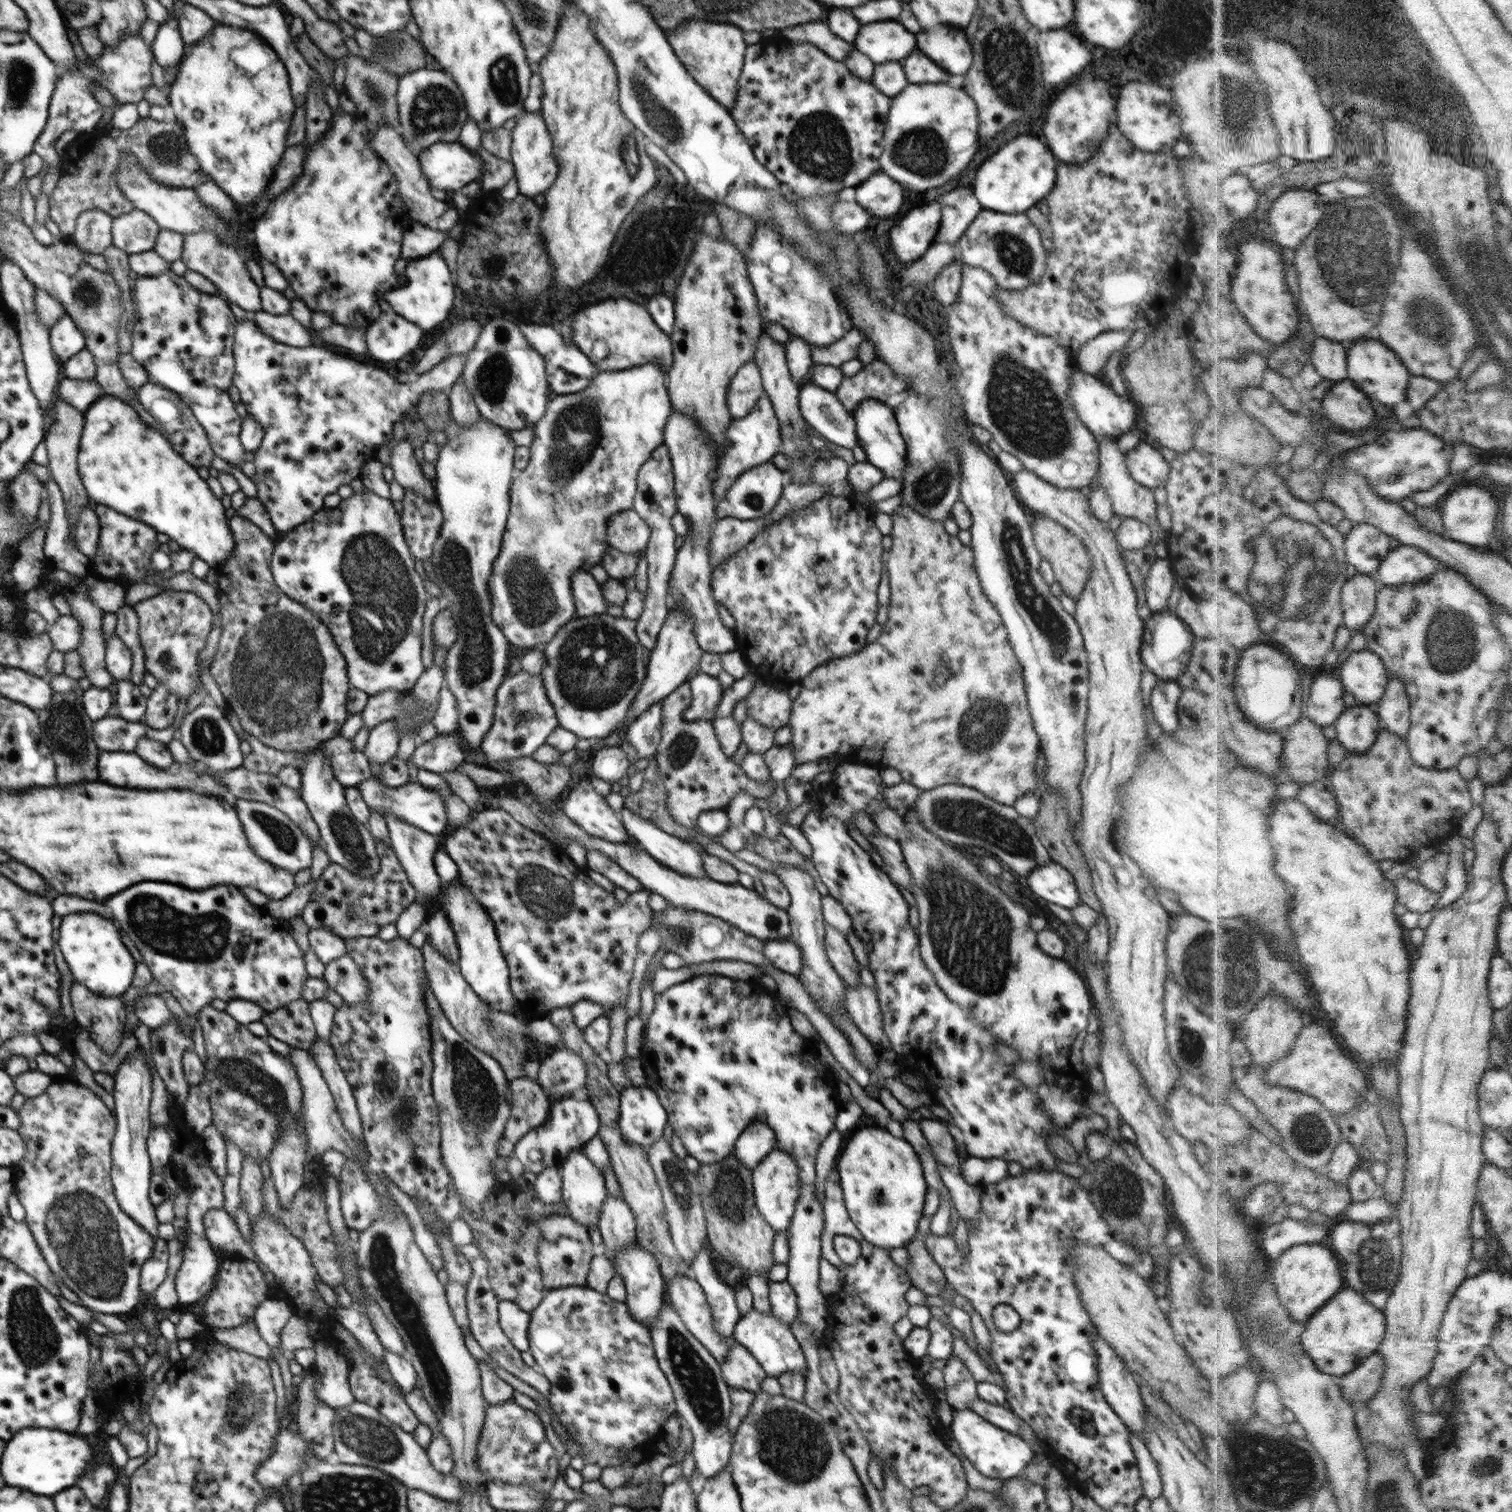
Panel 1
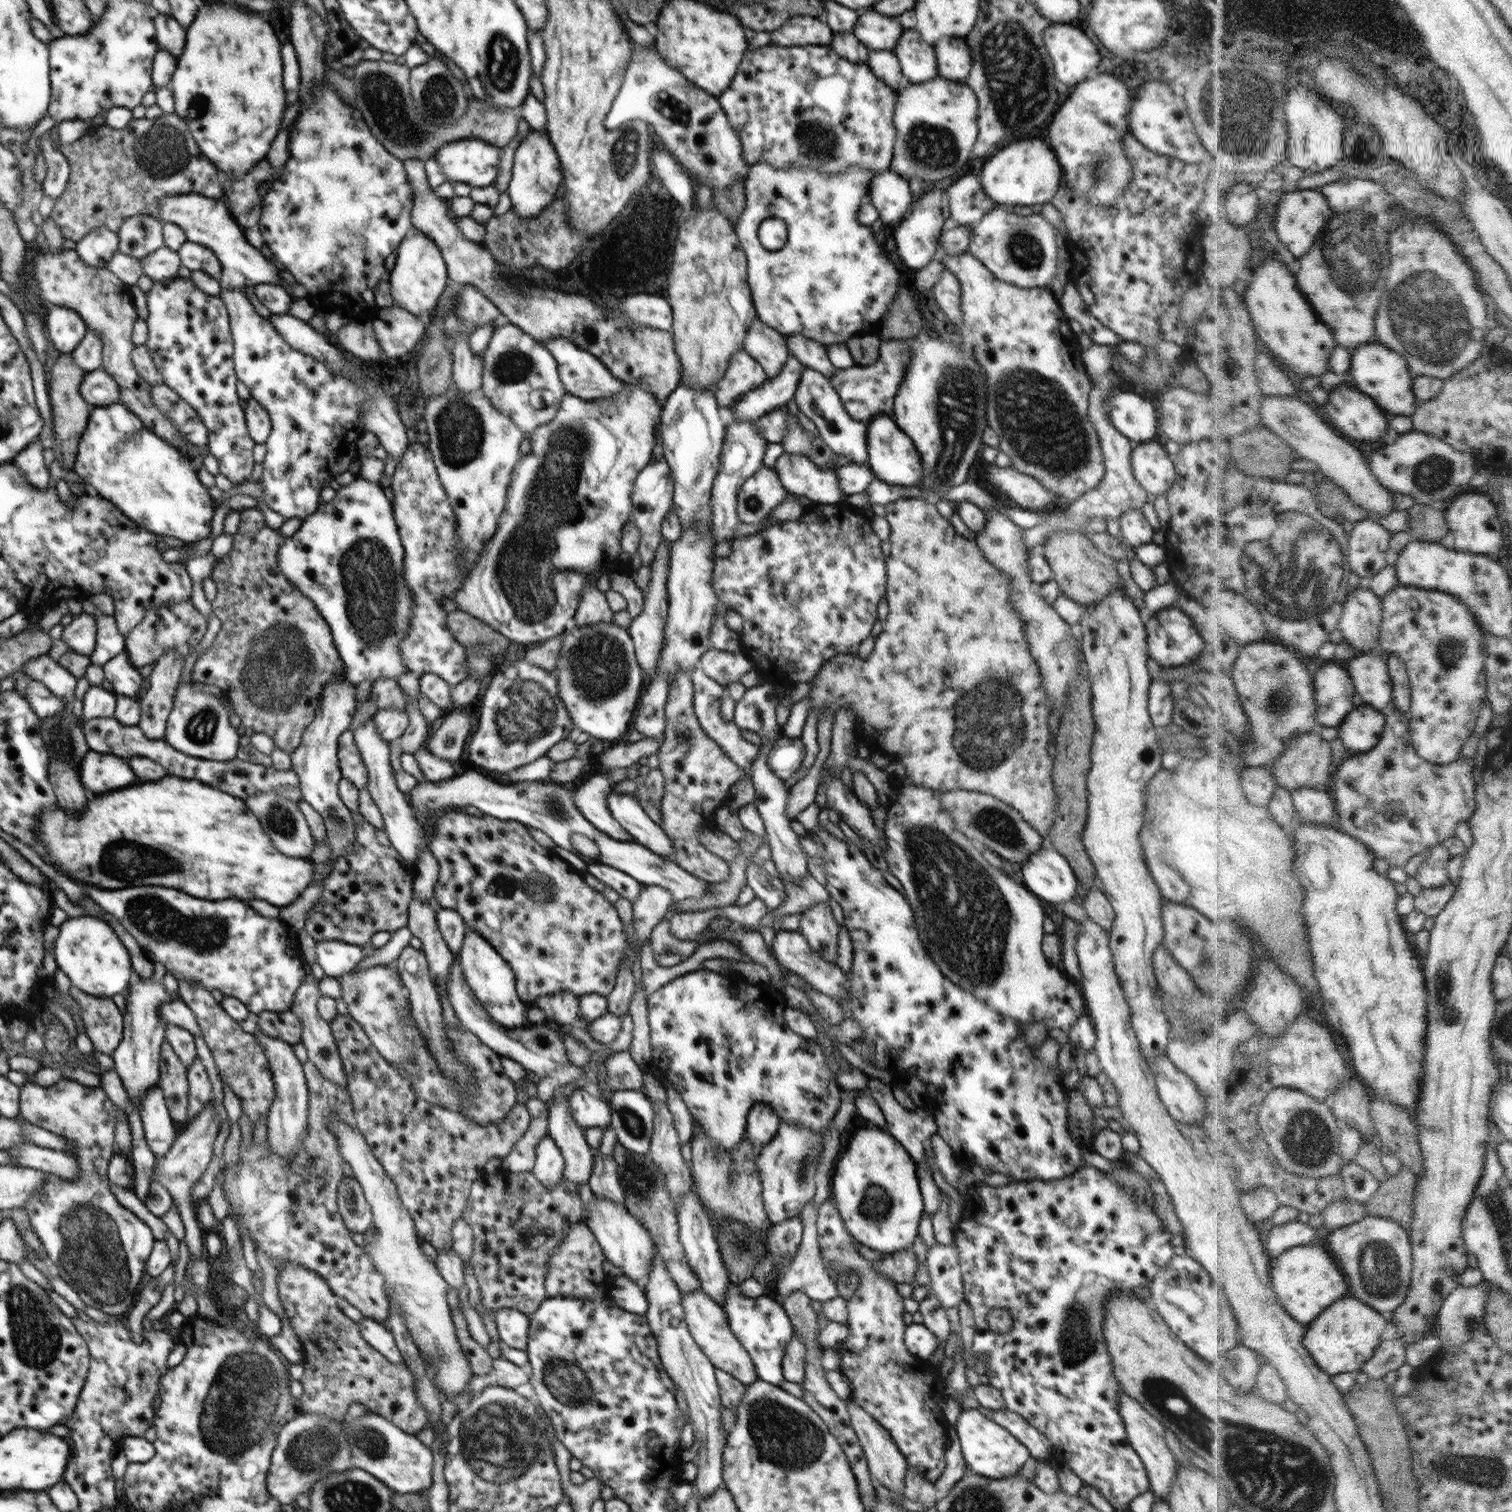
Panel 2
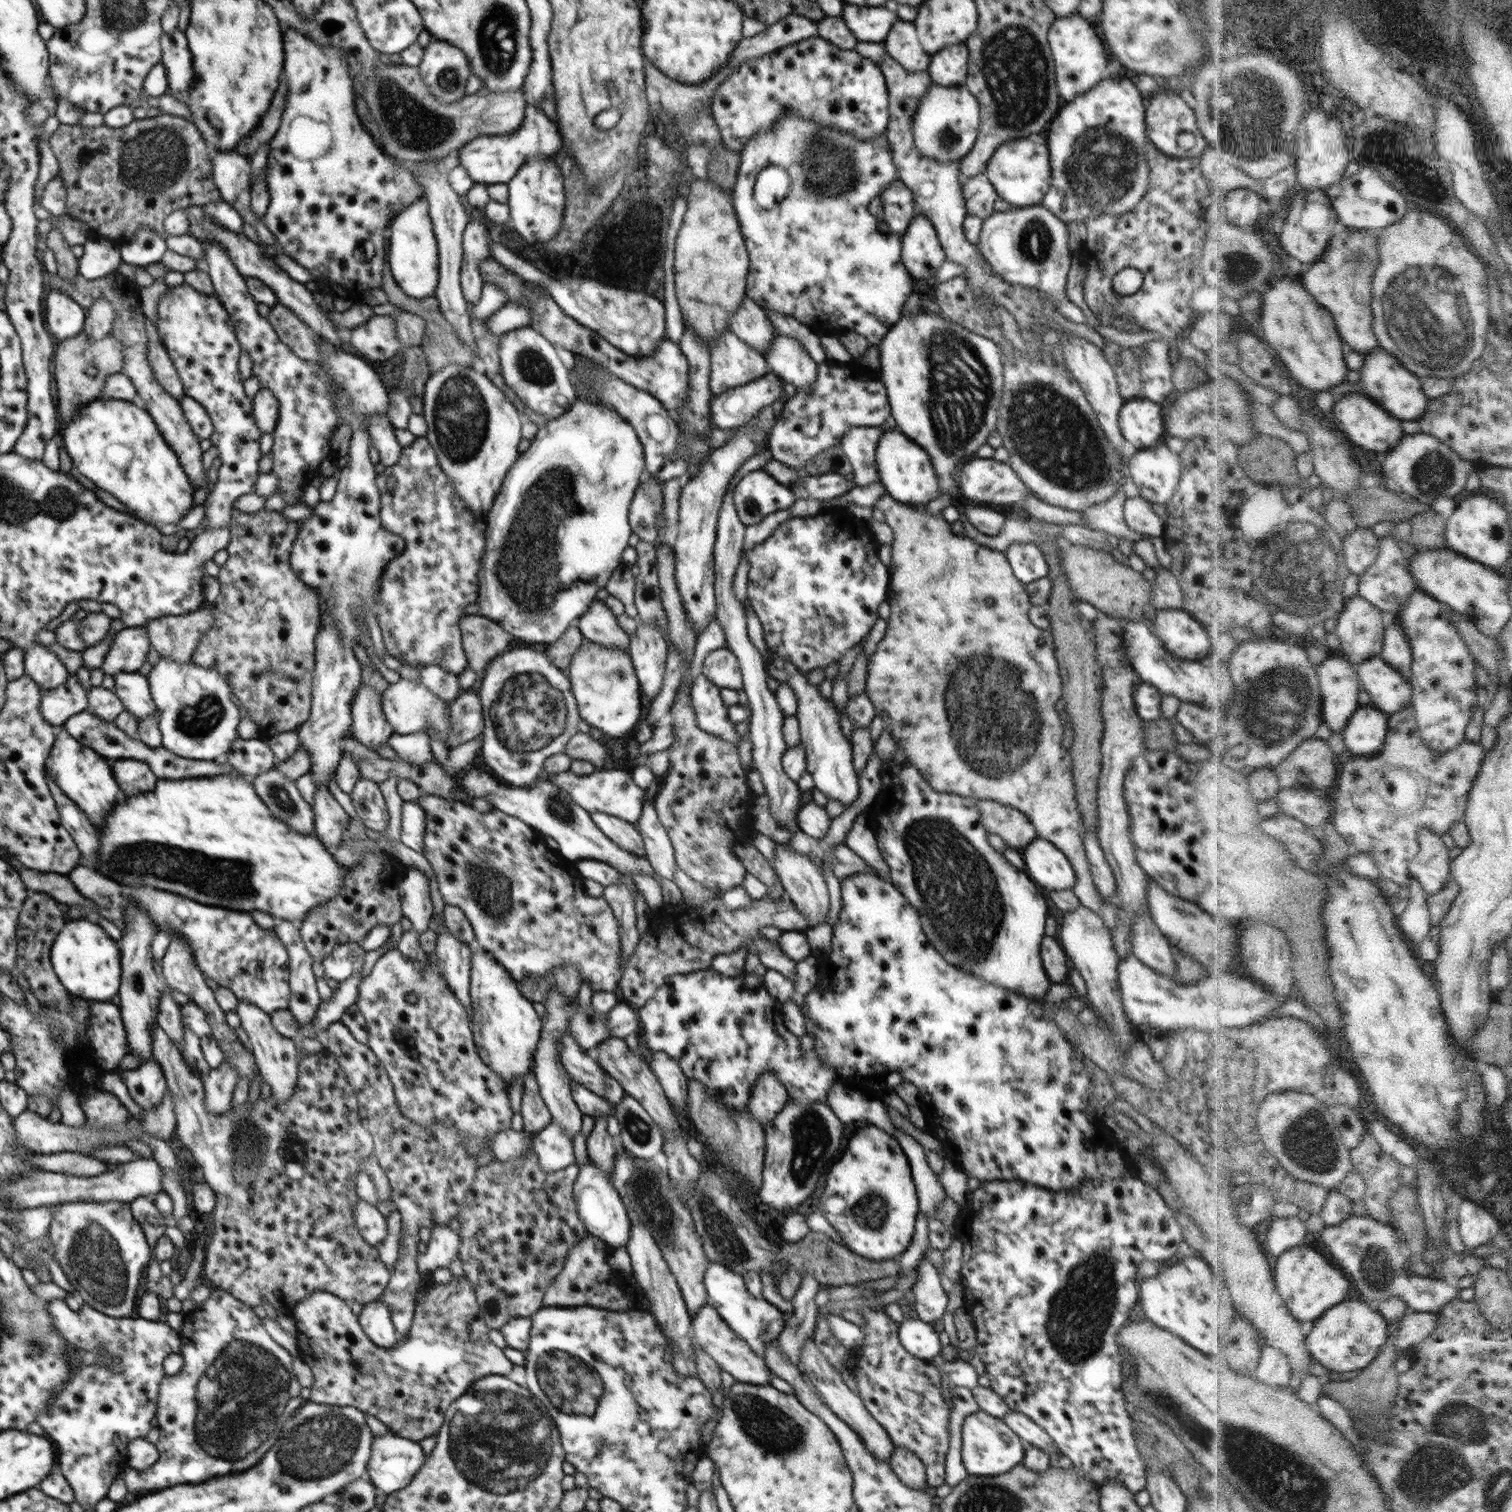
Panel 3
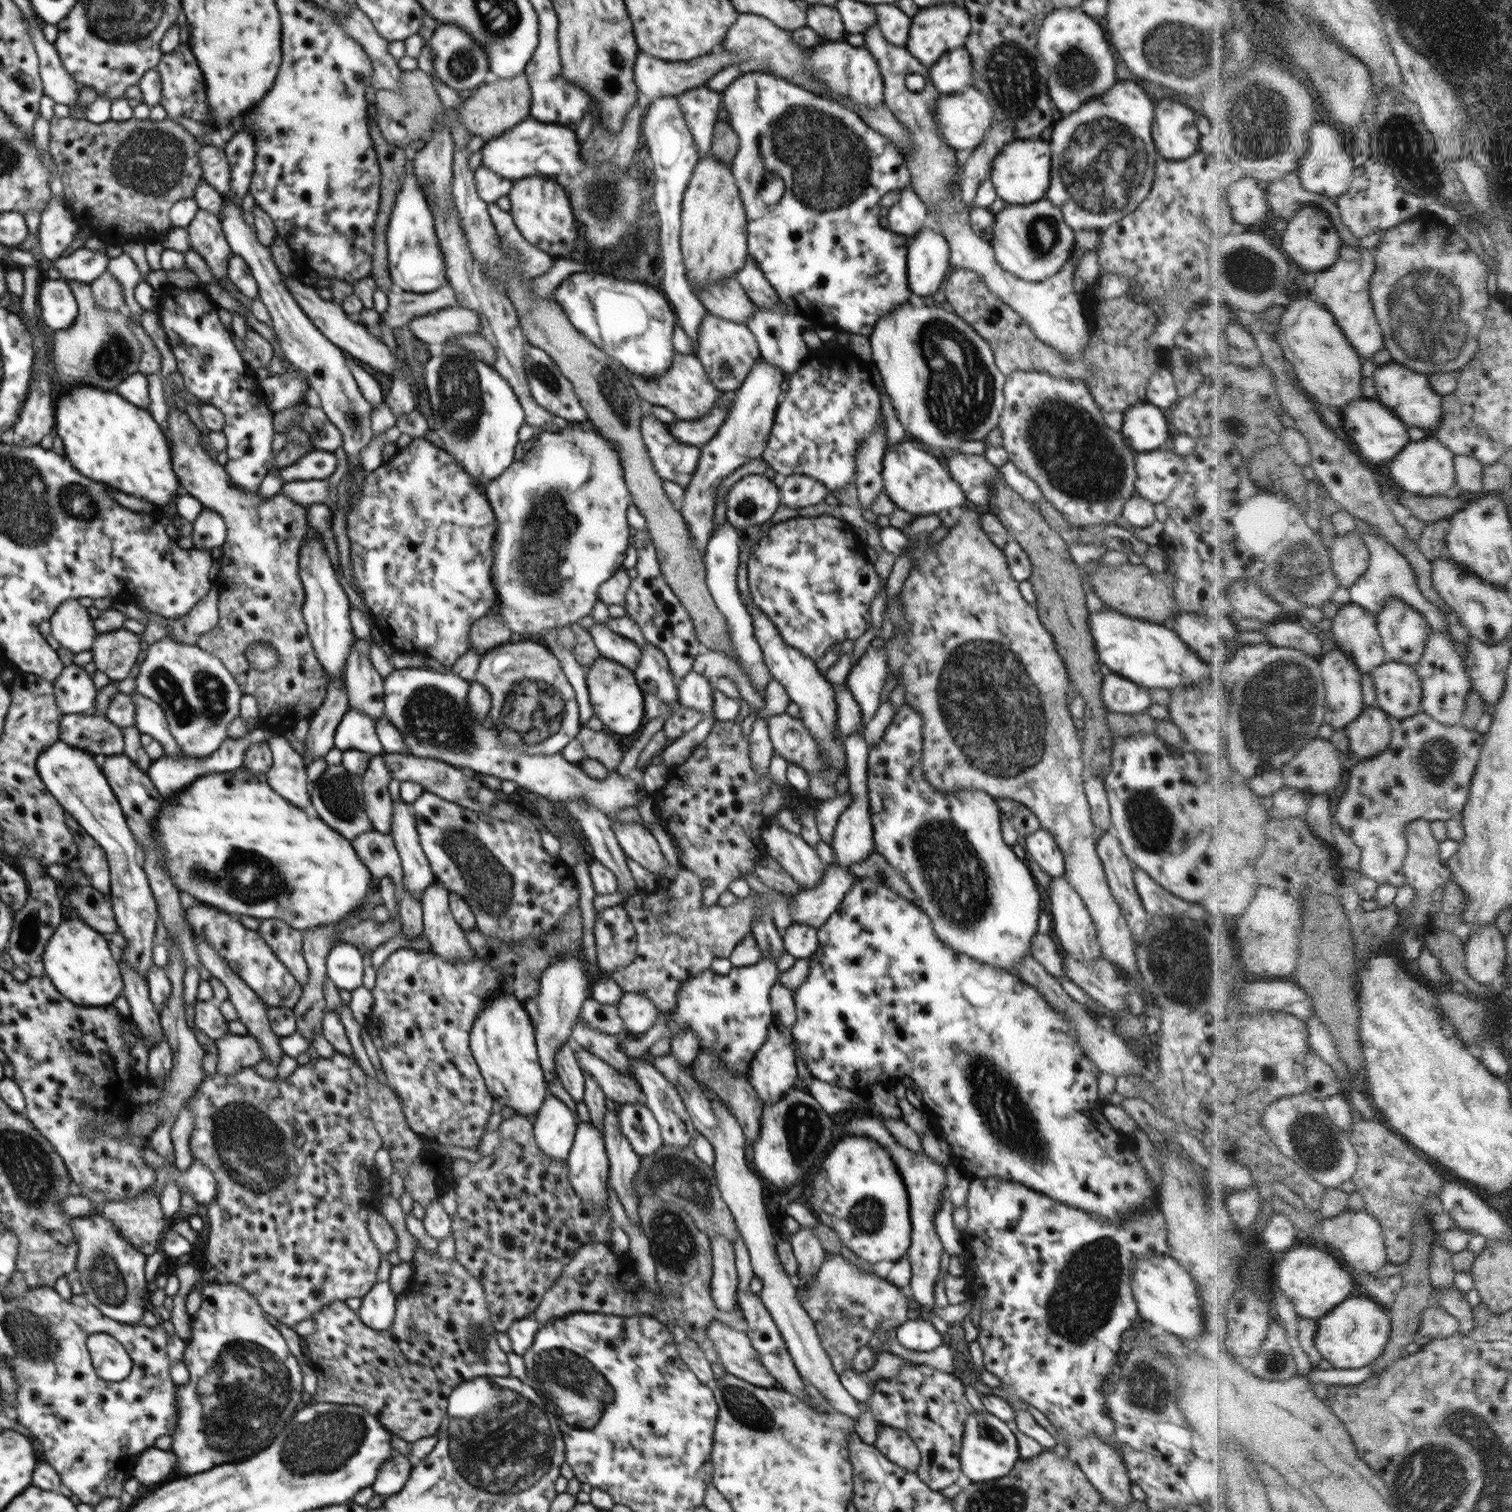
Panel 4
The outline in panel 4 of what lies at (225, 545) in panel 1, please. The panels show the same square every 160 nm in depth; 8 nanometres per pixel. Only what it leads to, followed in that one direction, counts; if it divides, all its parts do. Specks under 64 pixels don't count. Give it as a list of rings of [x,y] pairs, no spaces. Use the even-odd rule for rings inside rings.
[[[75,386],[61,391],[54,418],[65,457],[80,474],[124,494],[146,498],[157,507],[163,508],[179,496],[167,438],[146,409],[124,400],[114,390]]]

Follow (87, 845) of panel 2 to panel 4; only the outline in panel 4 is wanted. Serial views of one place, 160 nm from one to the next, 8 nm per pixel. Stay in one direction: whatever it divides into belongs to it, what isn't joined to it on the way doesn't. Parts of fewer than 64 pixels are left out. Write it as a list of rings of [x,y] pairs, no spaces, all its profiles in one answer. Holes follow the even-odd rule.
[[[244,766],[234,771],[226,773],[215,772],[209,773],[204,777],[198,778],[196,782],[189,784],[184,792],[180,792],[176,798],[172,798],[170,802],[163,802],[162,810],[155,818],[156,824],[156,841],[159,848],[163,850],[165,859],[163,860],[163,869],[170,877],[173,885],[182,893],[192,895],[194,899],[202,901],[205,905],[221,909],[225,913],[235,913],[238,915],[252,916],[259,919],[277,918],[292,925],[292,928],[305,931],[307,928],[329,925],[342,919],[345,919],[356,912],[362,910],[364,898],[368,892],[369,882],[374,879],[373,874],[369,871],[370,866],[362,858],[358,858],[352,842],[344,837],[340,837],[338,832],[332,831],[330,826],[326,825],[323,820],[318,817],[308,816],[304,810],[296,807],[290,801],[280,797],[270,788],[266,781],[265,774],[256,775]]]

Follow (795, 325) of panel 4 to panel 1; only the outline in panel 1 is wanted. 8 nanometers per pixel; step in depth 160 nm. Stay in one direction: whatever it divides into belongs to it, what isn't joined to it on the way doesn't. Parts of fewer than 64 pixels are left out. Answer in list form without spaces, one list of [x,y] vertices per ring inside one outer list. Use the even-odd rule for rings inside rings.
[[[813,382],[802,384],[798,404],[802,418],[824,439],[853,450],[859,444],[853,413],[844,408],[836,393],[828,392]]]

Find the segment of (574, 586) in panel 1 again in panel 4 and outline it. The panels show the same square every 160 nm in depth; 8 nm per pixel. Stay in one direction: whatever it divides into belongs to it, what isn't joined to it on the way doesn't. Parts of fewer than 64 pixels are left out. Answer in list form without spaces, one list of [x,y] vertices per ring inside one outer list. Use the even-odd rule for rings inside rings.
[[[594,623],[589,633],[602,657],[615,660],[632,672],[637,667],[641,648],[635,642],[612,632],[606,623]]]

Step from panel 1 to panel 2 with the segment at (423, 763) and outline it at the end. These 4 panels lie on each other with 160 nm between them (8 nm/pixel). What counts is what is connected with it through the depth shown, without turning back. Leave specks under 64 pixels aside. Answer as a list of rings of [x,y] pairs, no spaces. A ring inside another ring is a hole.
[[[464,709],[453,710],[444,715],[431,730],[425,742],[425,749],[446,761],[458,761],[464,744],[475,730],[475,718]]]

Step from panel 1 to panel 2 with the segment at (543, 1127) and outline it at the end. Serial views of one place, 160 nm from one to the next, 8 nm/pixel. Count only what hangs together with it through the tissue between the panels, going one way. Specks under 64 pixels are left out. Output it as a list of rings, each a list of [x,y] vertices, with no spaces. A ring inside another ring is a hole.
[[[585,1087],[579,1090],[574,1090],[568,1099],[570,1102],[570,1114],[580,1128],[607,1128],[611,1123],[611,1106],[608,1101],[604,1099],[600,1100],[591,1088]]]

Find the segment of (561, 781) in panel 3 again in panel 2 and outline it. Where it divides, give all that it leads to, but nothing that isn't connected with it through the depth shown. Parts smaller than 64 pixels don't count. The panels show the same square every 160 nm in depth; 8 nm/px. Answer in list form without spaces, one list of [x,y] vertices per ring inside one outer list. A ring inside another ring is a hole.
[[[610,789],[606,795],[606,806],[610,814],[632,835],[635,843],[670,860],[675,851],[672,840],[666,836],[660,825],[646,815],[633,795]]]

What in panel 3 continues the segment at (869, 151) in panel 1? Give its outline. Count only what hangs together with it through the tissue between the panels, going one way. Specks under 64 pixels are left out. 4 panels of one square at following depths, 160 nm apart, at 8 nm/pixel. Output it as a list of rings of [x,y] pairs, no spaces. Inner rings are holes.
[[[818,36],[743,62],[718,85],[710,107],[723,142],[730,150],[738,153],[755,134],[771,130],[771,126],[785,110],[795,110],[803,118],[821,126],[833,126],[837,130],[849,132],[859,140],[883,134],[889,121],[889,93],[879,65],[855,50],[838,48]]]

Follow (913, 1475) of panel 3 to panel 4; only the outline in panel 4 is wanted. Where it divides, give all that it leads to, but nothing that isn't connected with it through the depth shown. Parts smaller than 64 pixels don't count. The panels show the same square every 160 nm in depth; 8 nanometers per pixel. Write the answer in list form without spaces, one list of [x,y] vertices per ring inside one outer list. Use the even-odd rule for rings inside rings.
[[[880,1426],[874,1446],[888,1460],[905,1468],[909,1472],[916,1472],[921,1461],[921,1454],[916,1443],[903,1431],[891,1426]]]

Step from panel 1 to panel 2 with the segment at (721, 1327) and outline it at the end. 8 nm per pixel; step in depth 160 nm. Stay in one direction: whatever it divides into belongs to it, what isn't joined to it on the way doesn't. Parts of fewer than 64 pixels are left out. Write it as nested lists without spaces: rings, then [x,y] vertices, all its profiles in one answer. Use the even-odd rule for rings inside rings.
[[[694,1186],[689,1194],[683,1198],[681,1208],[678,1208],[677,1221],[679,1224],[680,1243],[684,1246],[690,1268],[698,1278],[702,1291],[722,1307],[731,1281],[728,1278],[726,1268],[724,1268],[718,1244],[716,1244],[713,1222],[695,1193]]]

